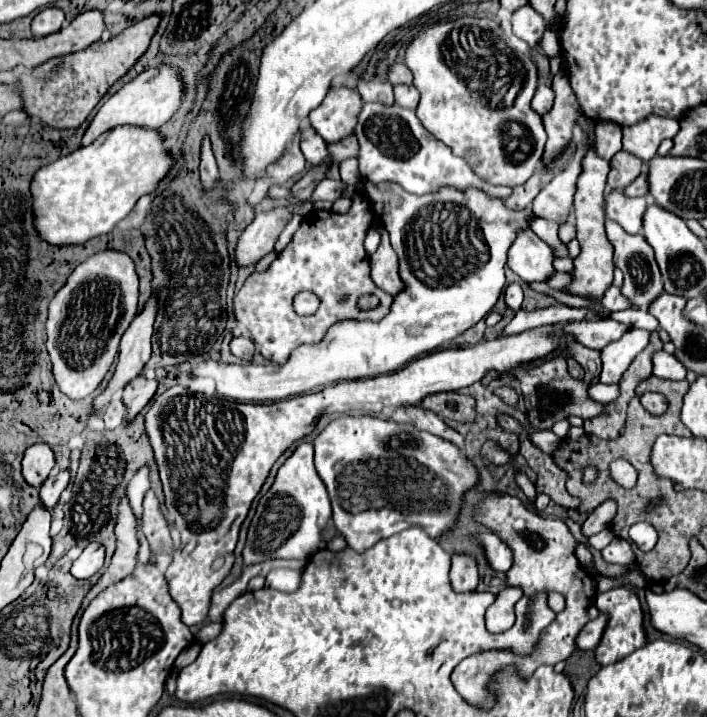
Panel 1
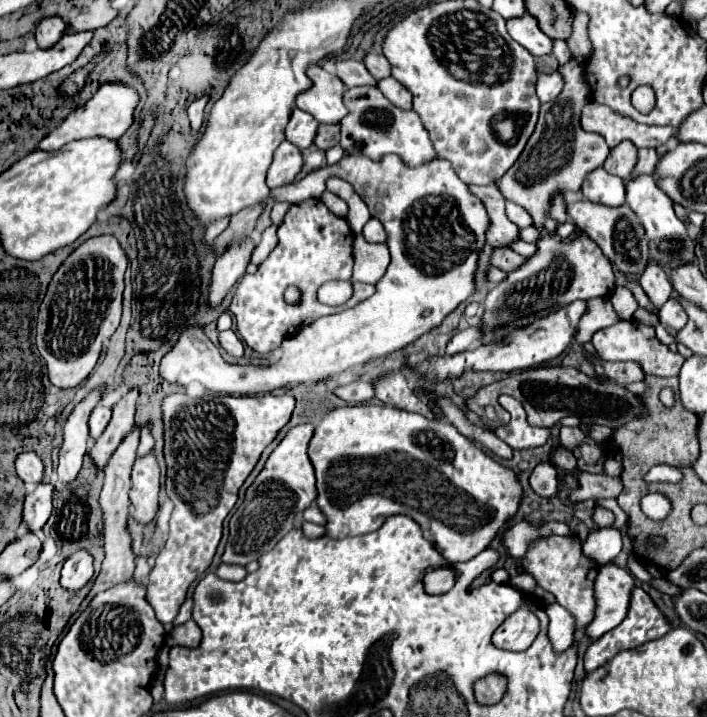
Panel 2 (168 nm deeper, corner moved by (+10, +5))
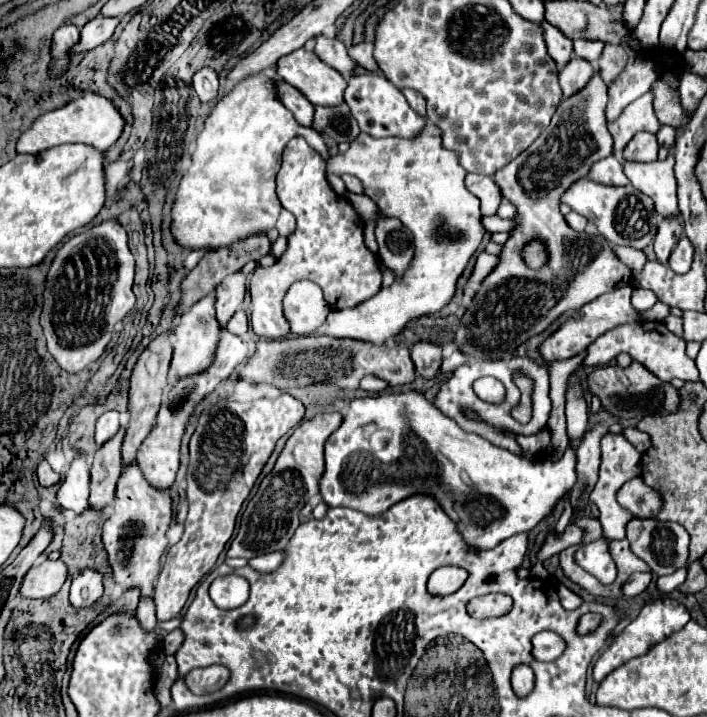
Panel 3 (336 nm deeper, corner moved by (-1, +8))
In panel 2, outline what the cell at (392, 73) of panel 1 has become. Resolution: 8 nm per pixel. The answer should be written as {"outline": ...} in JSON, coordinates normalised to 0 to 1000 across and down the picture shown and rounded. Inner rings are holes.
{"outline":[[[521,74],[515,79],[515,91],[535,113],[543,110],[543,107],[552,107],[552,102],[554,102],[549,82],[543,77],[535,77],[535,74]]]}

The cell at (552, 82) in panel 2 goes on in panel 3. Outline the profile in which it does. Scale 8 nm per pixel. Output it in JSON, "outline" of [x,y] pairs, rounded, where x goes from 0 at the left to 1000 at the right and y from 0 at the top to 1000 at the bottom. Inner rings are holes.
{"outline":[[[810,78],[808,86],[793,98],[793,123],[796,131],[805,137],[808,131],[816,131],[819,126],[825,126],[825,120],[830,120],[830,114],[836,112],[836,106],[842,103],[842,95],[836,86]]]}

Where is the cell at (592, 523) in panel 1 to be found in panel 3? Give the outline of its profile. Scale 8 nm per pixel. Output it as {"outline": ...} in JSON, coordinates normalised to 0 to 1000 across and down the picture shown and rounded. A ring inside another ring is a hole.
{"outline":[[[898,722],[887,731],[887,753],[893,759],[895,773],[901,773],[907,781],[915,784],[924,801],[941,803],[952,801],[960,792],[972,792],[975,784],[975,745],[972,739],[958,731],[958,728],[935,728],[935,725],[912,725],[912,722]]]}

